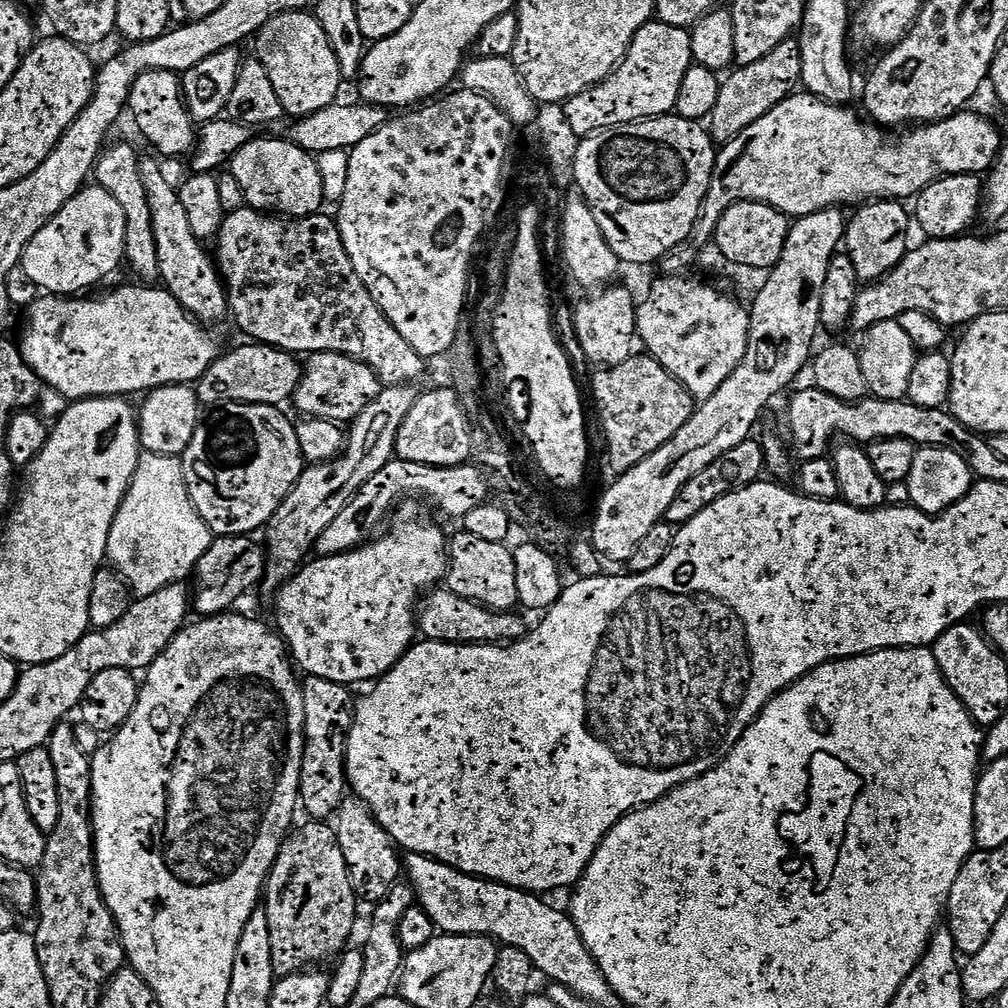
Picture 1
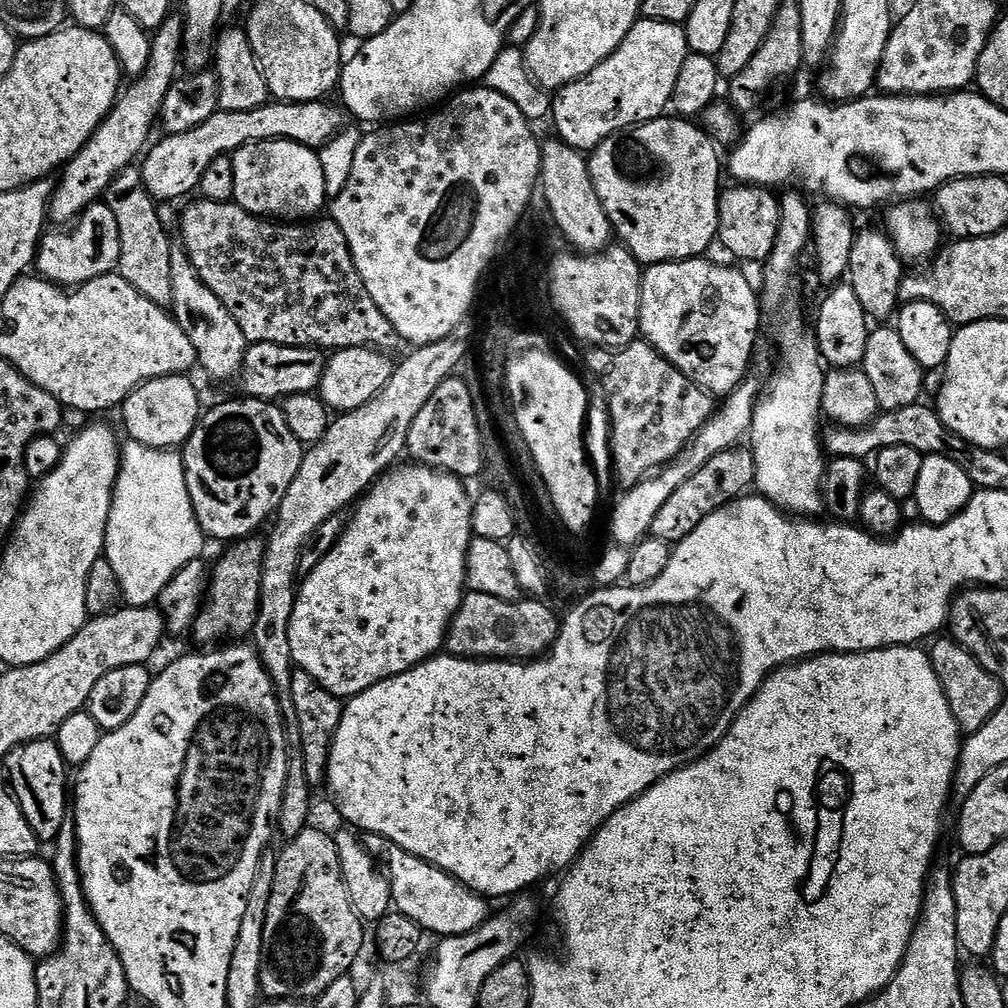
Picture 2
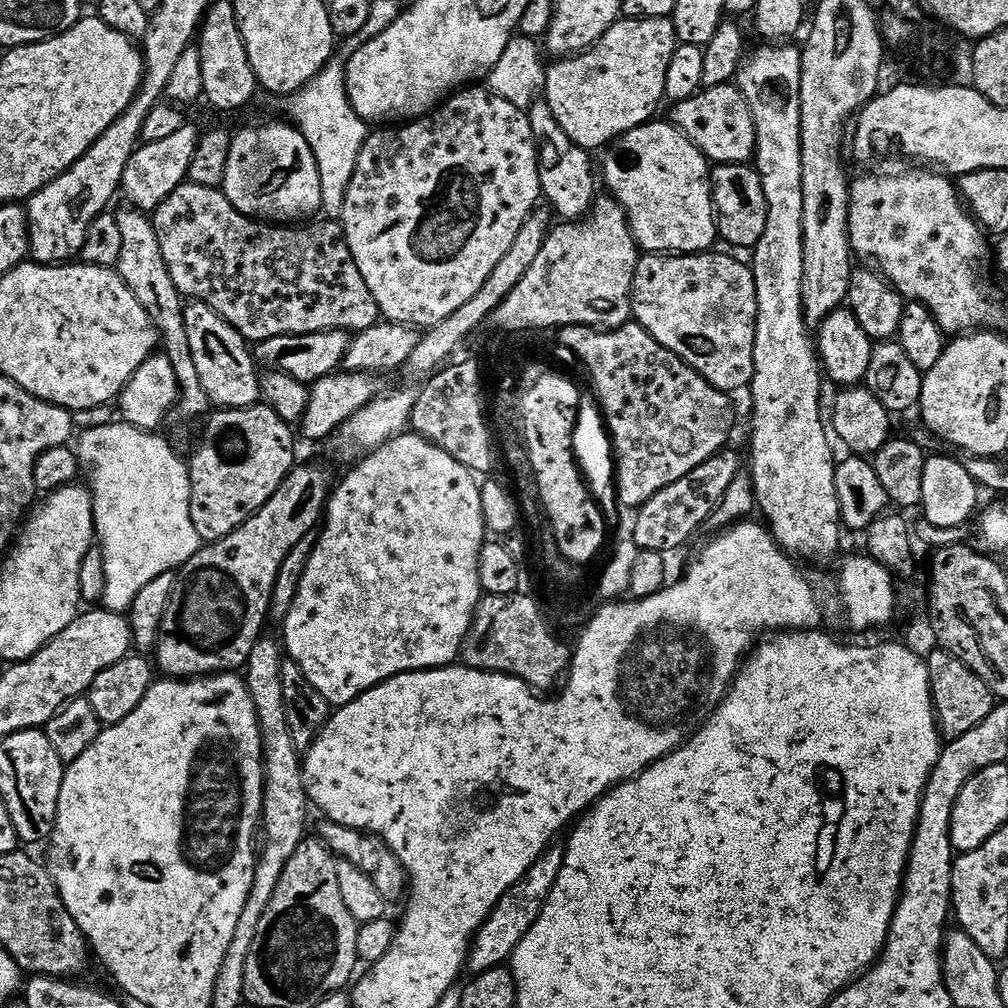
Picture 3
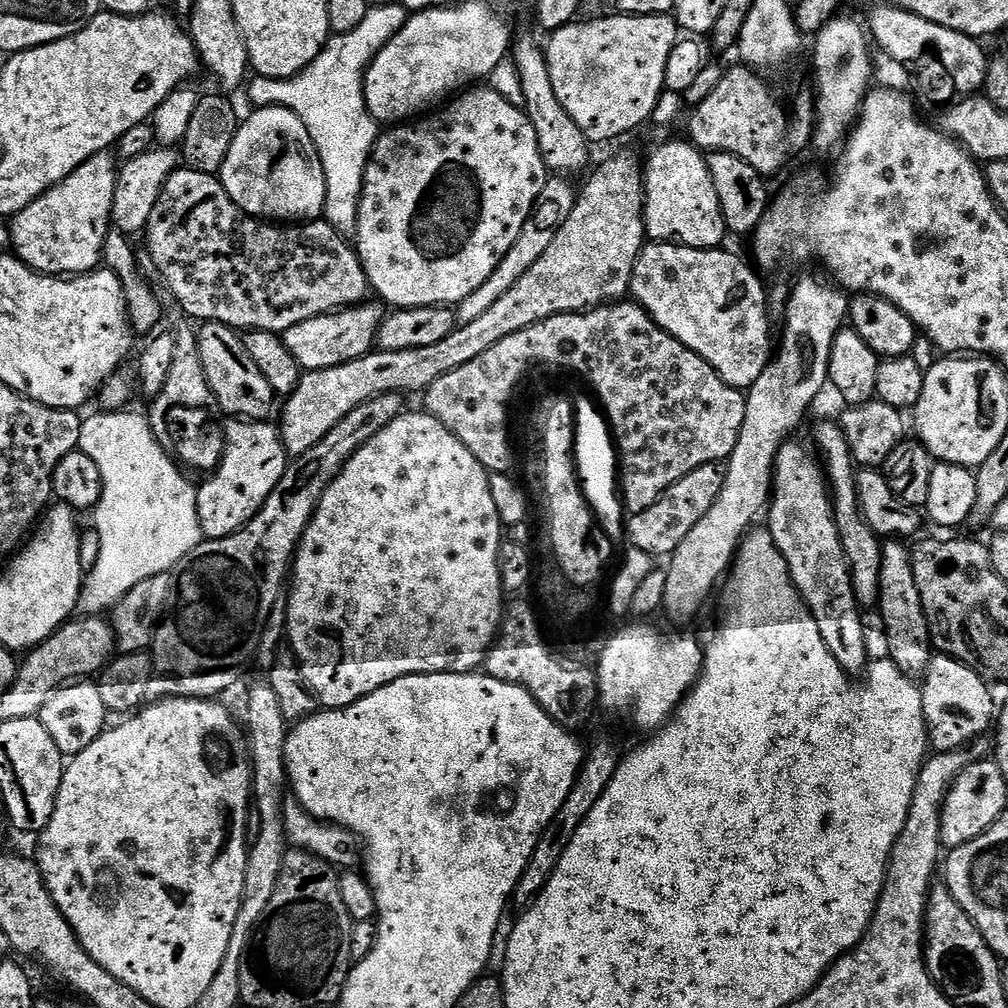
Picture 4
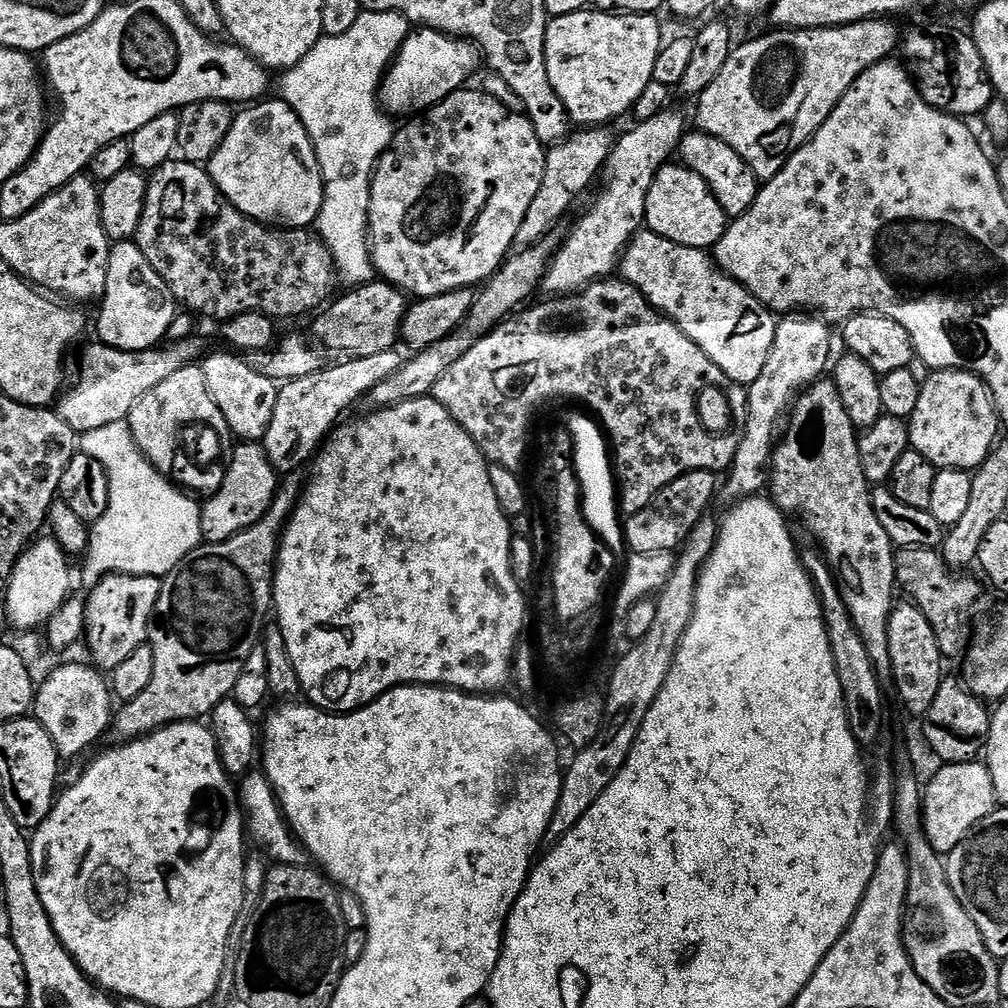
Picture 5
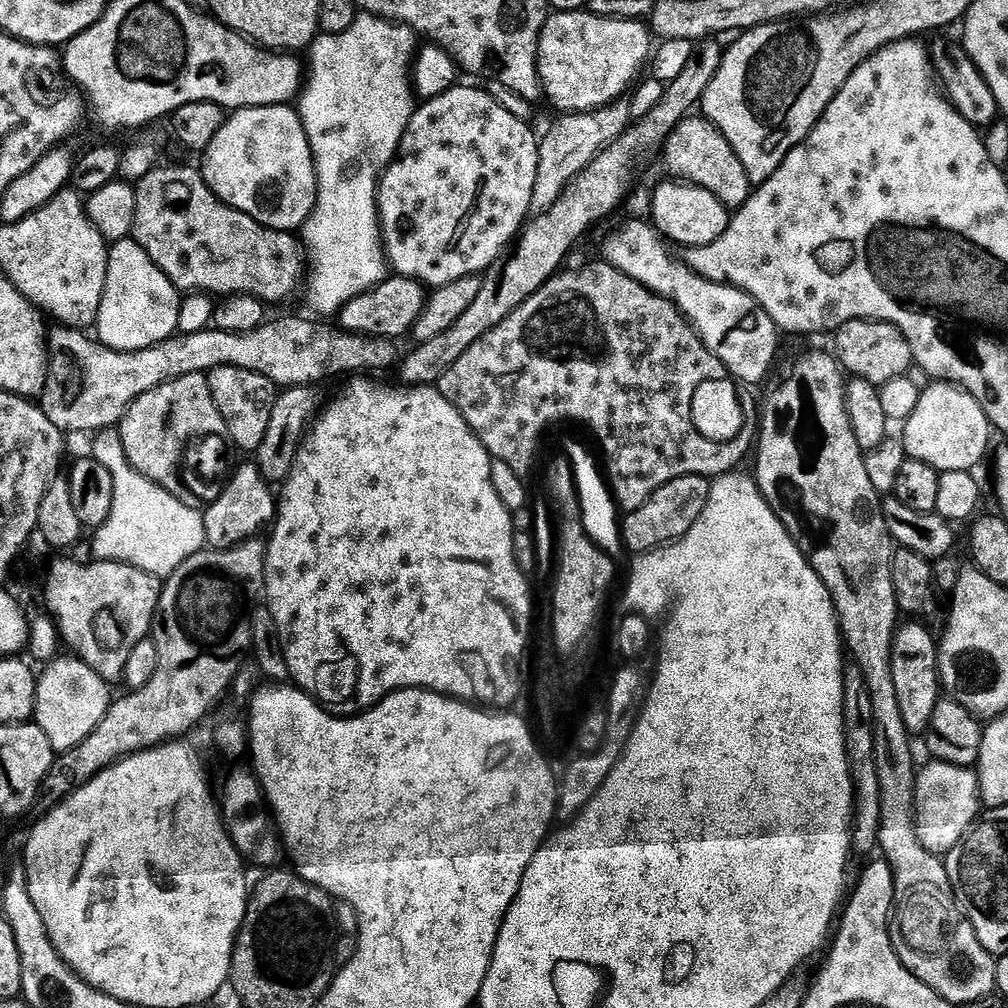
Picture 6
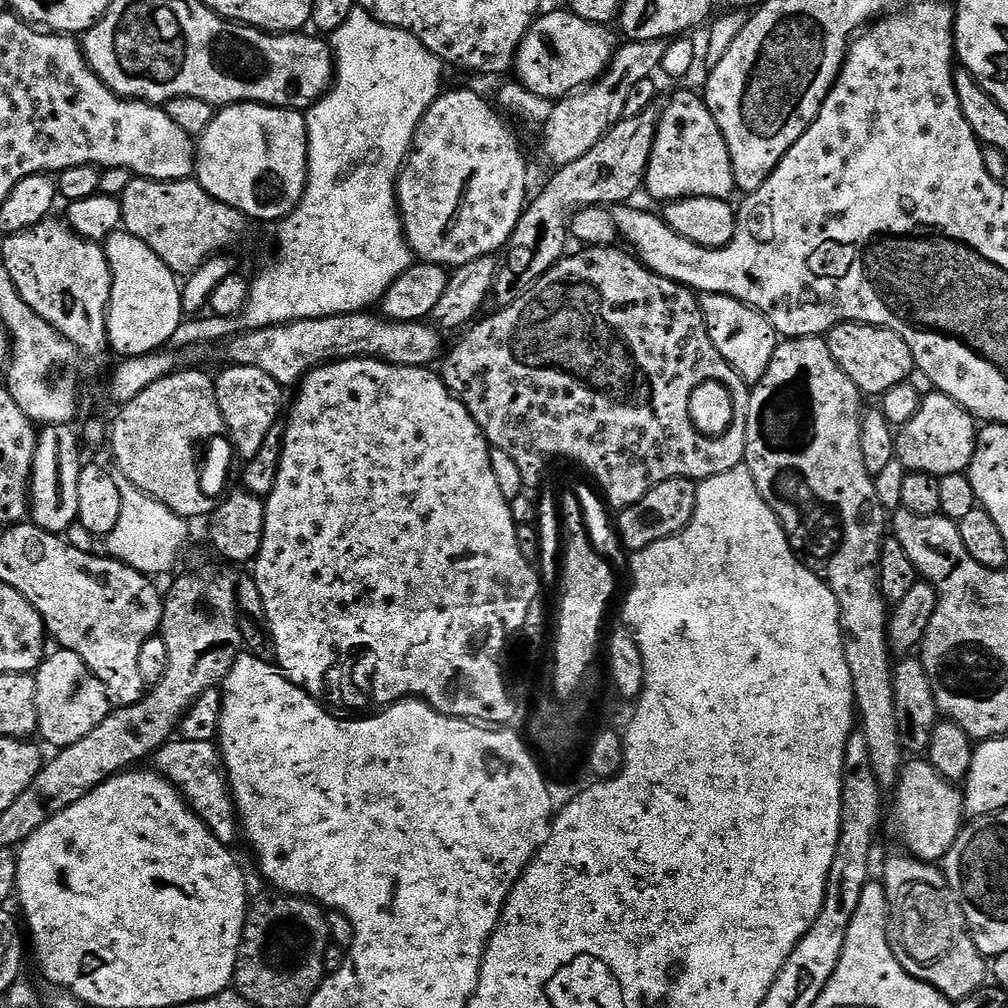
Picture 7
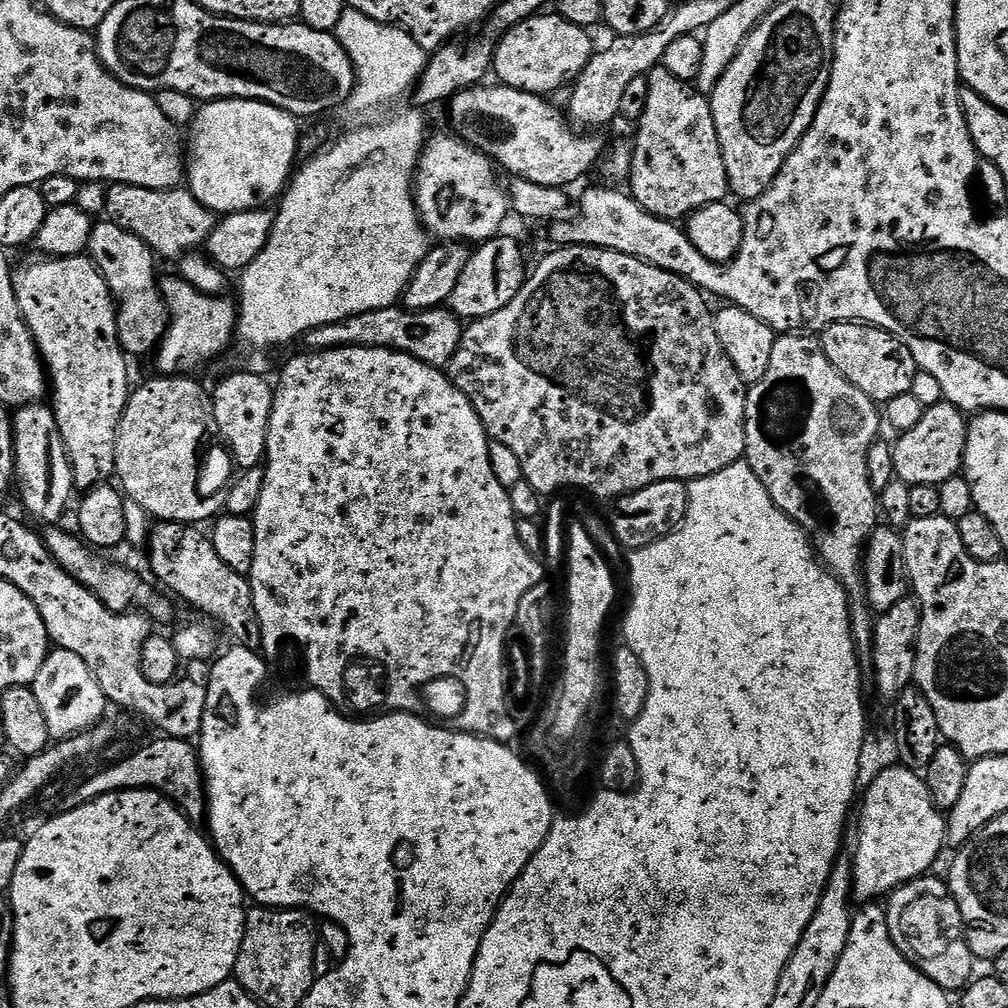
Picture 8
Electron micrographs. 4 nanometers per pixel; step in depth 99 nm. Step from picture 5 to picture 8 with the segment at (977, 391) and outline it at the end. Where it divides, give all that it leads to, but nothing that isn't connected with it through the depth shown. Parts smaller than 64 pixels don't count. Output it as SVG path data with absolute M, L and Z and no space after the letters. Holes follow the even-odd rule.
M947 402L925 407L922 418L918 421L918 426L914 426L914 430L906 430L905 432L899 433L897 440L900 441L895 441L892 444L896 479L910 485L930 486L934 484L939 486L942 482L961 475L964 467L964 451L966 450L967 437L968 420L966 419L965 413L961 412L960 409Z

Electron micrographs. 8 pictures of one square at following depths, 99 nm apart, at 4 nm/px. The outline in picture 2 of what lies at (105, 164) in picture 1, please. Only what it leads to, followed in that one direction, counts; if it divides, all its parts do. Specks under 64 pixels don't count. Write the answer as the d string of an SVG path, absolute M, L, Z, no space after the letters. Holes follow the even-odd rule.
M139 167L123 168L104 191L102 200L110 206L110 210L114 210L114 218L118 218L120 235L118 275L126 278L126 282L130 282L134 290L150 298L150 302L154 302L159 308L171 309L174 278L170 274L170 258L174 241L168 237L169 229L160 217L158 201L146 190Z

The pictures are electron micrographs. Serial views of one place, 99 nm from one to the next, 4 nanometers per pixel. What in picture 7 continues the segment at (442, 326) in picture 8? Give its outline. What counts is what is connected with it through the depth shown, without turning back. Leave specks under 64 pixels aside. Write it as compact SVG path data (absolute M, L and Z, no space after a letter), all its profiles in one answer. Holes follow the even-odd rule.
M371 311L348 312L337 316L327 316L326 318L314 318L313 320L299 320L289 324L279 324L269 328L254 328L241 331L233 335L227 341L229 365L241 364L242 366L254 366L262 370L265 374L270 374L274 382L281 386L299 385L300 381L308 372L315 368L321 368L323 364L332 364L335 360L381 360L387 364L397 364L398 366L410 366L411 368L423 368L431 365L432 359L436 355L439 357L440 336L431 323L428 322L394 322L386 320L379 314Z

